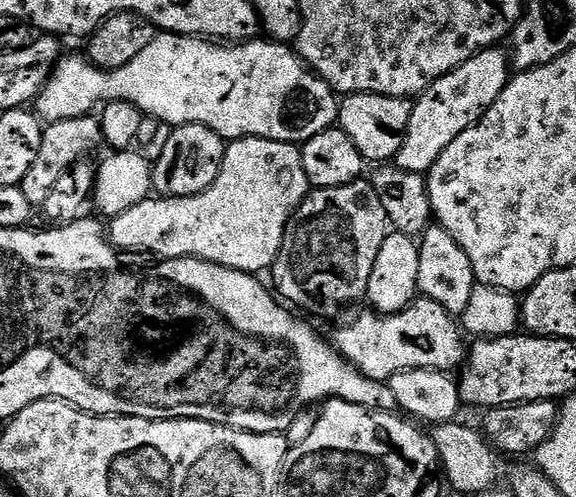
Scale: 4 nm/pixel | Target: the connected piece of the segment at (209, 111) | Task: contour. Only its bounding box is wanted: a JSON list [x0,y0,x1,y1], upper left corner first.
[34,33,340,145]

